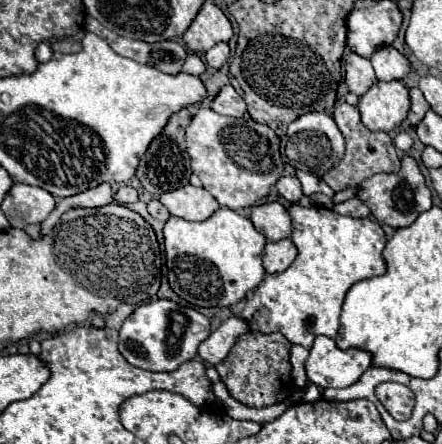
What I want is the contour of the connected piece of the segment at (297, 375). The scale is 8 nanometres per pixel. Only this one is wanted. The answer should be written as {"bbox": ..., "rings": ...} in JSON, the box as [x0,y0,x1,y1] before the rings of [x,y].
{"bbox":[291,345,309,387],"rings":[[[293,345],[291,347],[291,365],[293,365],[293,379],[299,387],[307,387],[307,373],[305,373],[305,361],[307,361],[309,351]]]}

